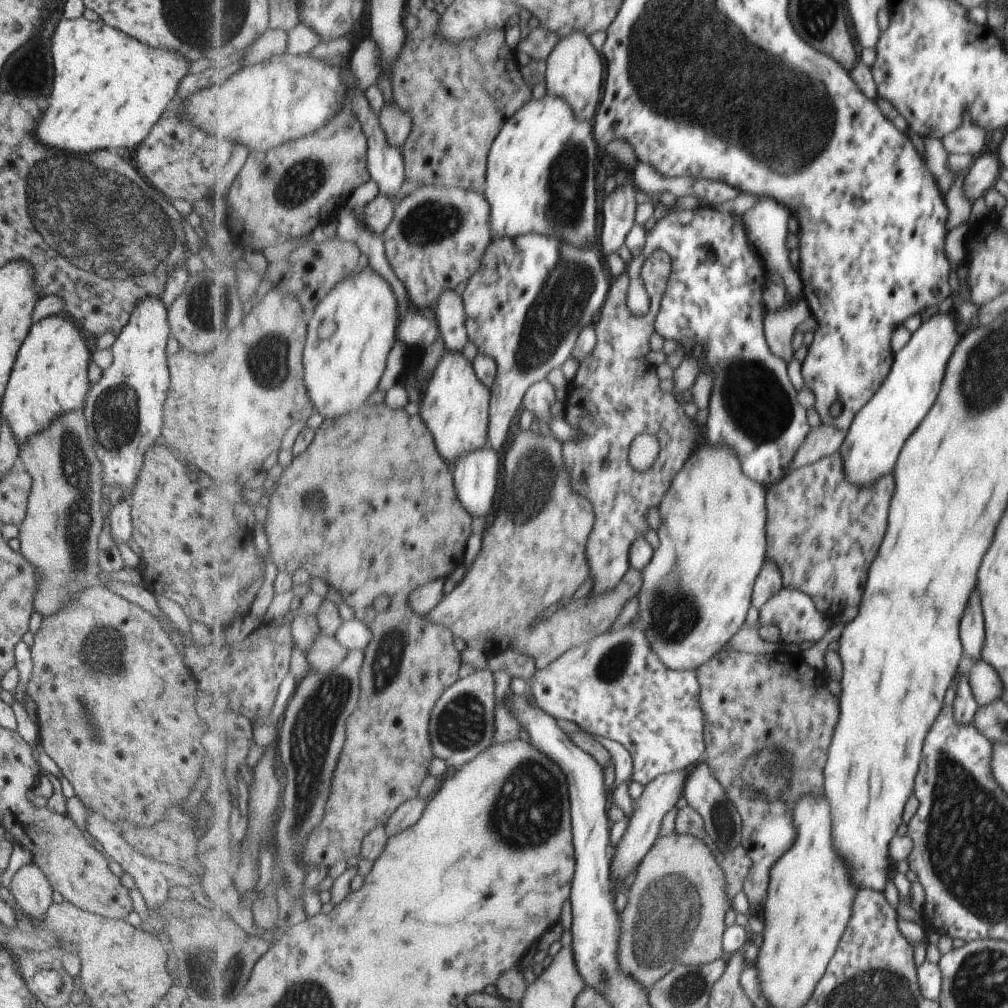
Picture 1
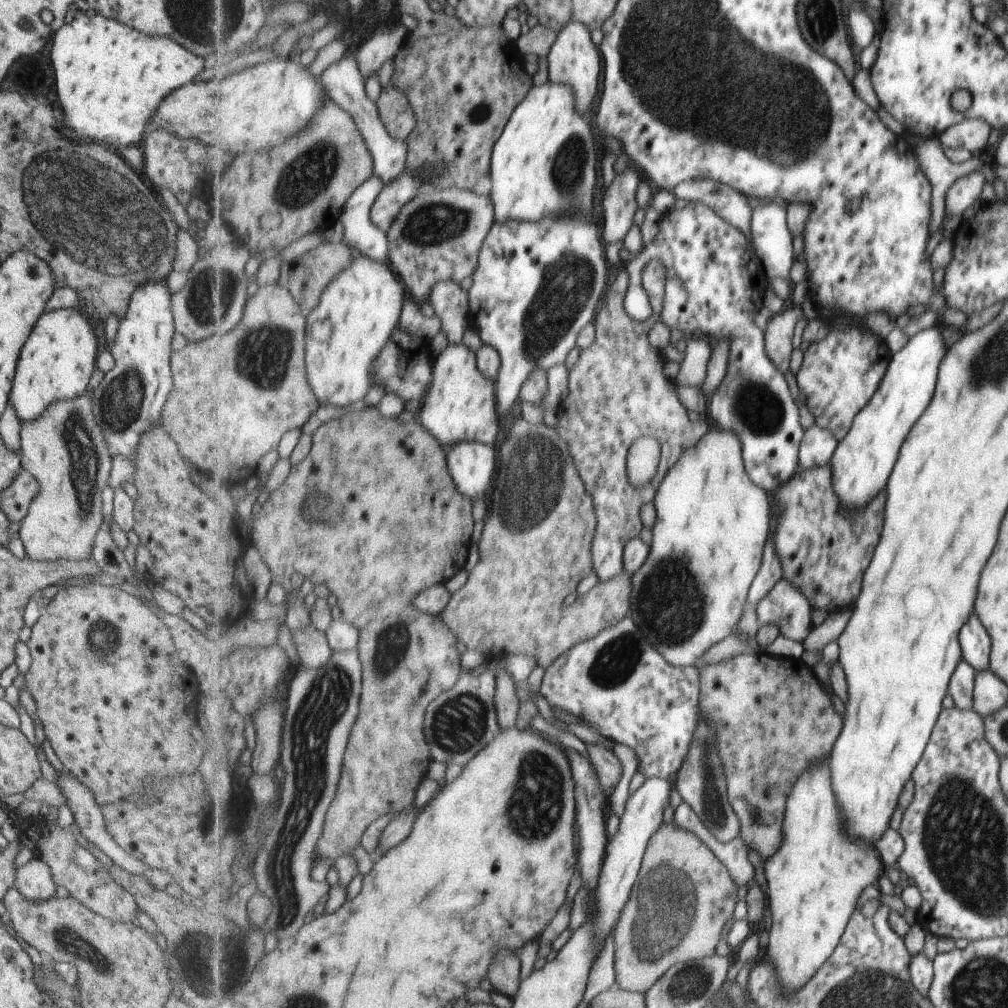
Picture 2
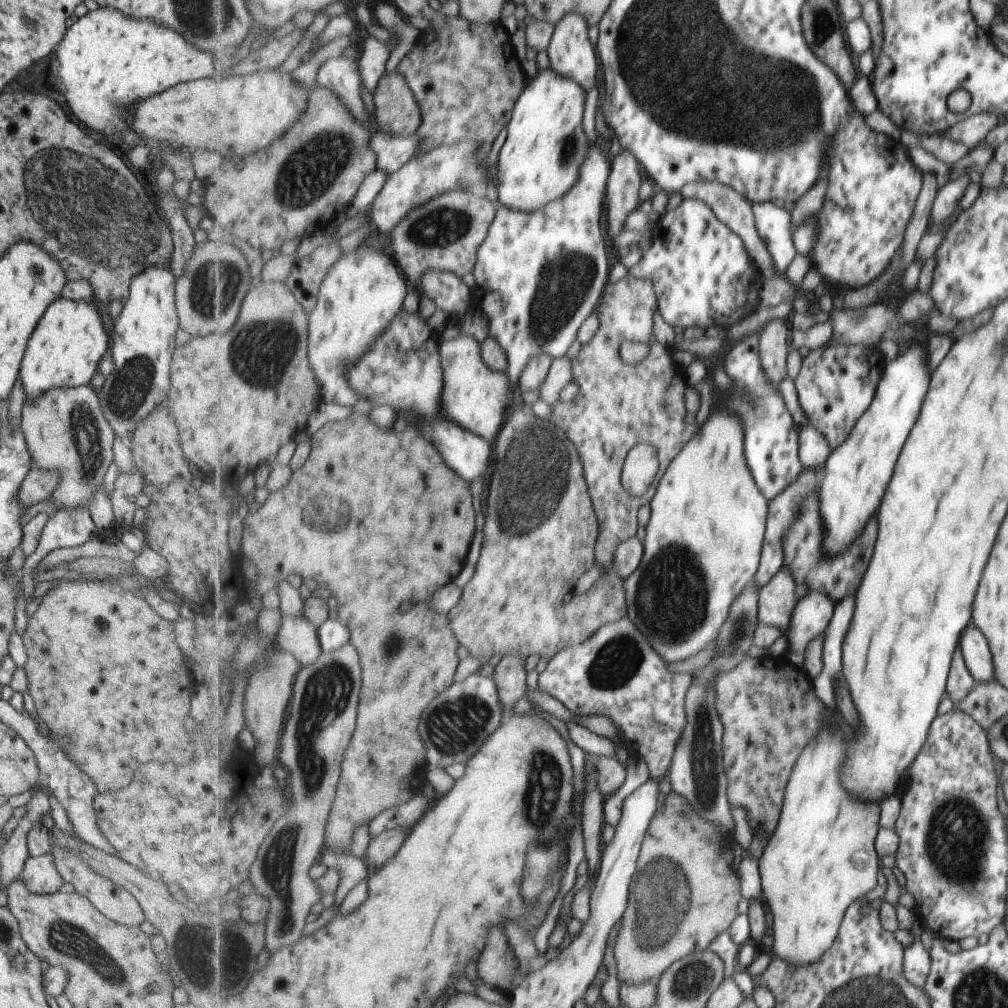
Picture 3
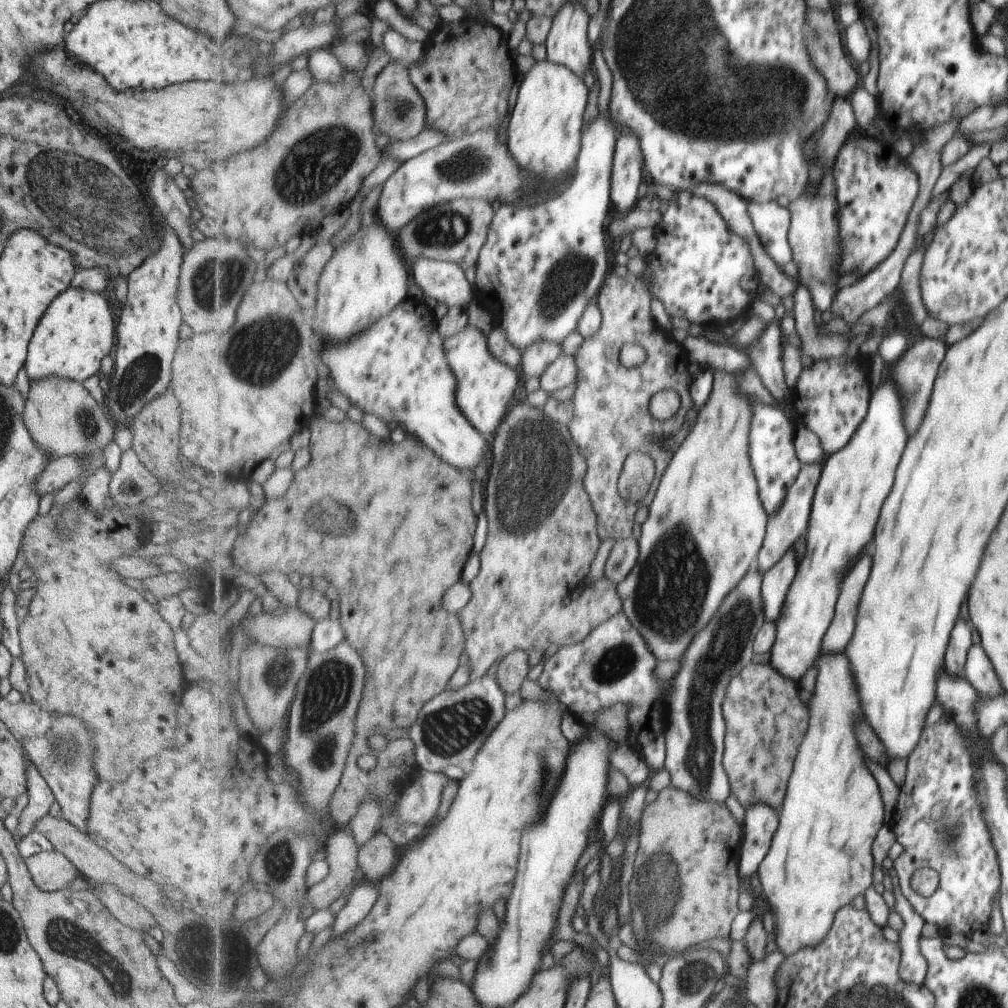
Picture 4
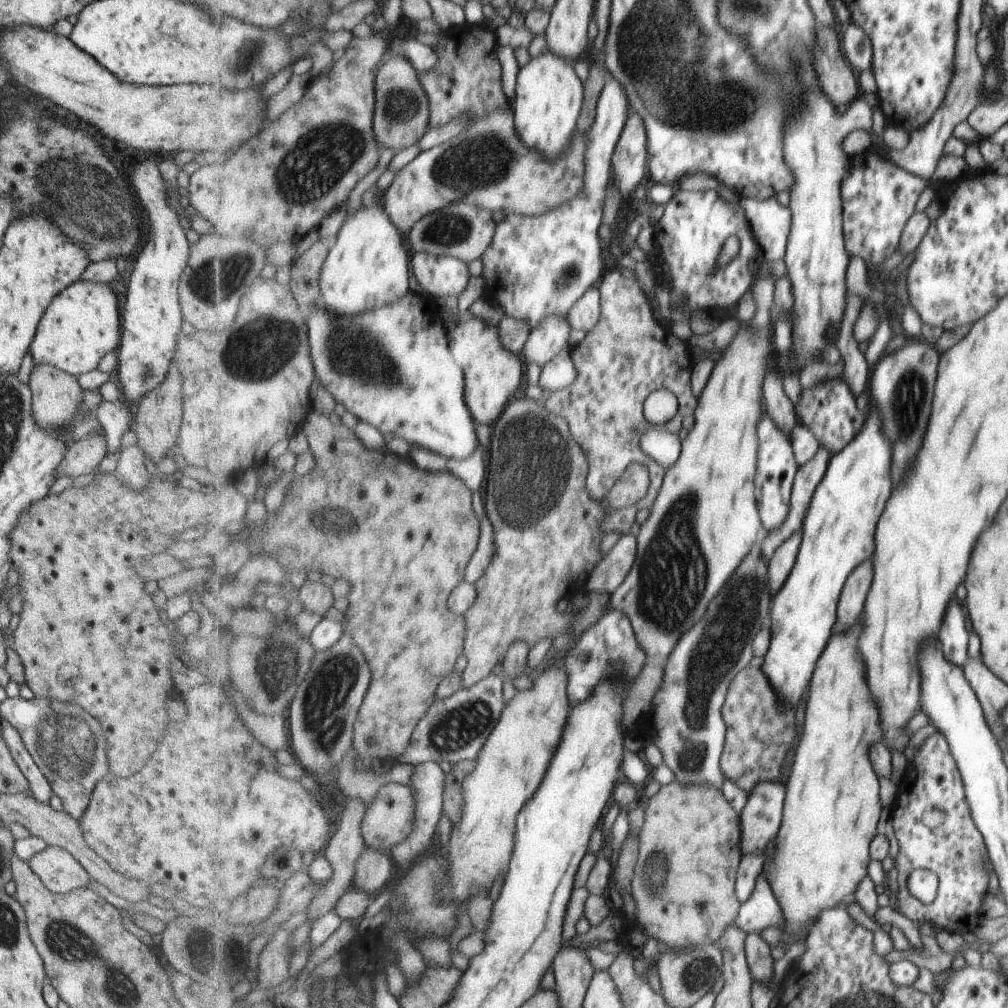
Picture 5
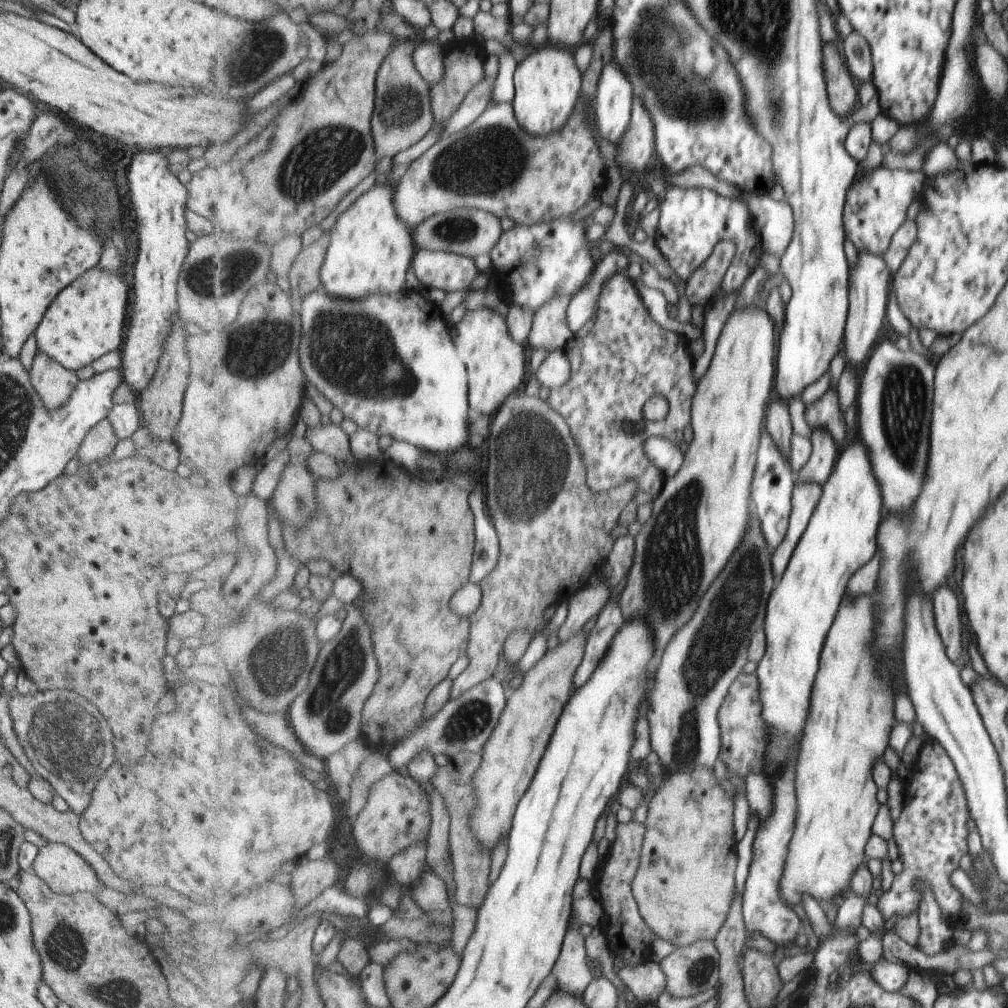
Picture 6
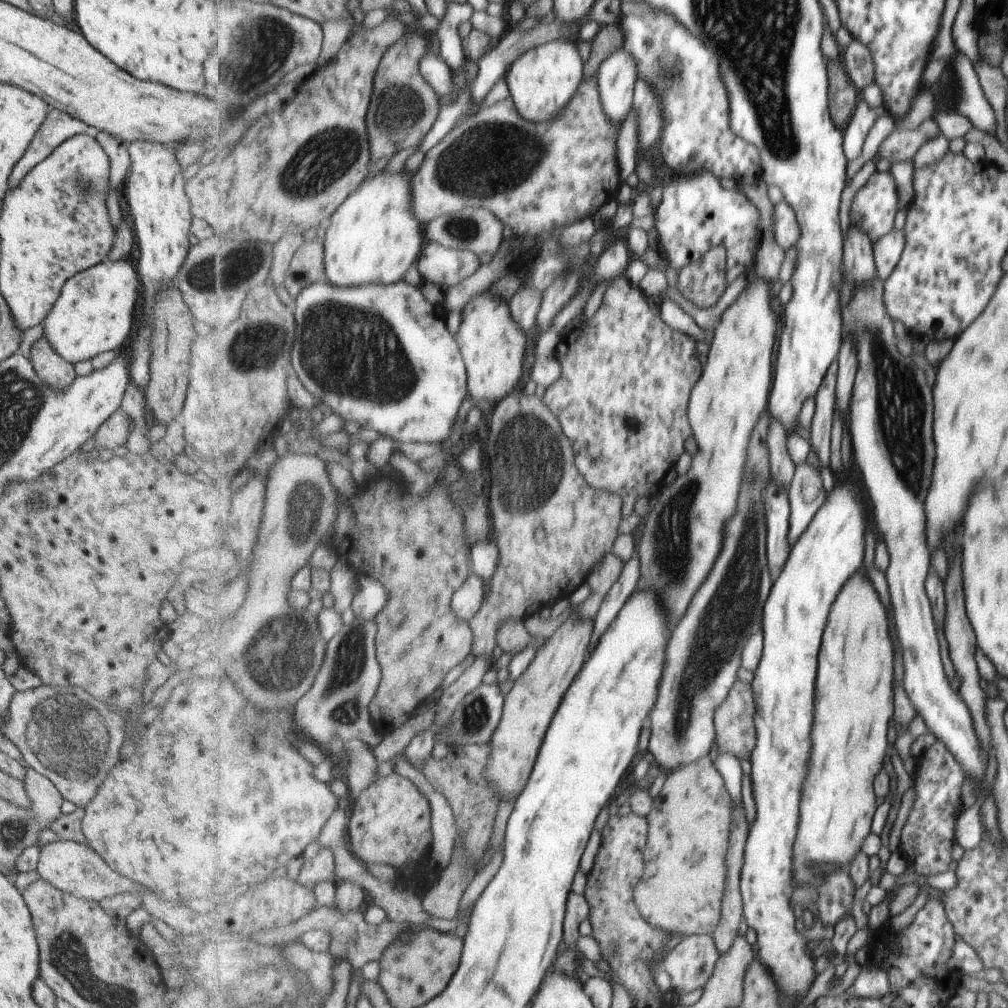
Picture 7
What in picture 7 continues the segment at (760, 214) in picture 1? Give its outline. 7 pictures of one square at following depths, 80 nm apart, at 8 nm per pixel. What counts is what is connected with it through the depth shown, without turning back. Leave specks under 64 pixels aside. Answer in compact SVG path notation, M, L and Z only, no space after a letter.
M785 200L775 205L773 230L775 241L785 250L795 247L801 238L796 210Z

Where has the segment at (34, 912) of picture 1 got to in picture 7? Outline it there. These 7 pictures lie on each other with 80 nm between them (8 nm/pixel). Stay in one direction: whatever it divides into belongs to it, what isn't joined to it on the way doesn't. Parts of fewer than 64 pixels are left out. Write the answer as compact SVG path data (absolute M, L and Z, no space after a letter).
M58 840L38 847L36 872L42 881L48 882L53 888L75 898L89 899L96 903L110 895L136 891L134 884L114 873L88 845L73 841Z

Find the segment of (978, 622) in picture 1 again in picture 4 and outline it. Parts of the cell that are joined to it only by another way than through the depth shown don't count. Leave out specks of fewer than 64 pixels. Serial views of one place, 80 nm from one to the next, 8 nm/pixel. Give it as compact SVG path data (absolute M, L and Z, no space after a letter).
M970 645L962 674L981 697L994 699L997 695L1005 693L980 645Z

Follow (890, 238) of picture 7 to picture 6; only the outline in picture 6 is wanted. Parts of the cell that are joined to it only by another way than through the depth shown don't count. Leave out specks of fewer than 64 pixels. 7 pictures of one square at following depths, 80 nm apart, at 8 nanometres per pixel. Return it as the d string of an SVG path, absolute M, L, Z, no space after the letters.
M905 221L891 238L891 244L880 254L885 263L889 278L891 278L899 268L900 262L904 260L907 249L912 245L916 235L916 221Z

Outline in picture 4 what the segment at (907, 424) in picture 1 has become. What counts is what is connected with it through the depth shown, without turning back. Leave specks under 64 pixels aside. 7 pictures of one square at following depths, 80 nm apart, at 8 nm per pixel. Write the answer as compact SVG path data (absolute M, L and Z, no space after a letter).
M882 380L876 392L871 396L868 416L852 436L852 440L848 442L845 448L825 458L824 472L820 478L820 484L816 488L816 496L812 504L812 516L809 519L808 530L805 534L807 553L804 554L800 565L798 565L782 613L775 622L777 638L769 660L769 664L781 676L797 684L821 657L825 635L835 618L841 582L843 582L849 566L873 542L879 508L891 490L893 470L895 470L897 460L901 456L901 450L905 446L905 432L901 428L899 408L903 408L903 400L901 400L900 394L899 396L895 394L895 386L889 380L887 382Z

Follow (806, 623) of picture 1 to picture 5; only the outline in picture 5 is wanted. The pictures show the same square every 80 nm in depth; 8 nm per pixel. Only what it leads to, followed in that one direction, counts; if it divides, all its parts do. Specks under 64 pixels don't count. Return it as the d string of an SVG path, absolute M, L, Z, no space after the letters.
M804 529L796 530L775 552L769 560L769 588L772 596L775 596L785 581L790 577L795 566L797 555L802 543Z

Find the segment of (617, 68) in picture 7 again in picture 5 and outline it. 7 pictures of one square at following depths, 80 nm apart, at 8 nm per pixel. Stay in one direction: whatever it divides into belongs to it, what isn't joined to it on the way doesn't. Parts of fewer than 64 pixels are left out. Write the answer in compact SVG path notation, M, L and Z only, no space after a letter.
M611 76L610 81L602 88L594 125L586 134L588 152L586 153L586 176L584 192L567 205L558 206L539 217L526 217L520 214L505 214L504 220L497 225L496 236L485 253L485 285L492 285L496 290L497 302L505 311L505 317L517 317L530 322L530 332L551 313L557 313L568 320L570 310L578 300L593 288L603 276L603 248L599 240L599 226L603 222L603 200L607 194L607 182L611 180L611 160L616 152L617 143L624 133L630 117L630 100L626 86Z

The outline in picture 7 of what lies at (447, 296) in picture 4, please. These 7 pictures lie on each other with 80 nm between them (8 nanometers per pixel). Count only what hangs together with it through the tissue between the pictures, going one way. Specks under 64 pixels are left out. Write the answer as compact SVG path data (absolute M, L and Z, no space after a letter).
M426 242L417 264L425 282L435 282L445 290L473 276L479 266L481 260L475 252L450 249L433 242Z

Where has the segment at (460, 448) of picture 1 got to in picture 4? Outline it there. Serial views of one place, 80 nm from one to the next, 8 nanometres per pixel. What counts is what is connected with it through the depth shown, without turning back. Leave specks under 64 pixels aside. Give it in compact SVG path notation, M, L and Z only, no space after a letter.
M465 326L458 333L447 337L444 343L450 365L457 375L458 407L478 431L491 436L491 432L499 429L504 418L508 416L509 404L521 380L517 370L493 354L488 336L479 328Z

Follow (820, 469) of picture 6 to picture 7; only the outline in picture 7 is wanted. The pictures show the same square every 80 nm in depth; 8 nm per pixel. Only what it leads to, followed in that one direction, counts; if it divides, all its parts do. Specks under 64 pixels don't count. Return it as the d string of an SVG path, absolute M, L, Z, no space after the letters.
M831 366L815 396L815 410L811 423L810 438L812 448L819 458L819 466L828 467L831 460L831 430L835 424L836 412L836 386L838 372L835 366Z

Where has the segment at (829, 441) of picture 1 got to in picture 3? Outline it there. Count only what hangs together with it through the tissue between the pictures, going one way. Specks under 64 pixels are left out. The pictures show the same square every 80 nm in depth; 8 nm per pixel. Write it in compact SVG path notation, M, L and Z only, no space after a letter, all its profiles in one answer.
M811 424L799 429L799 460L803 469L821 471L833 452L827 437Z

